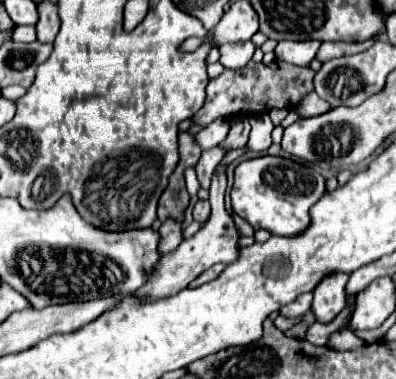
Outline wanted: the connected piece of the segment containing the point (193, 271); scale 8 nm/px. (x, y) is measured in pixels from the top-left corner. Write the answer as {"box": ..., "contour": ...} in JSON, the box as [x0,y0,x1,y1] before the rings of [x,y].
{"box":[128,165,238,301],"contour":[[[218,165],[214,175],[212,175],[212,185],[210,185],[210,205],[212,205],[212,215],[210,219],[202,225],[202,229],[190,237],[190,239],[184,239],[178,249],[174,249],[172,253],[164,255],[158,259],[158,265],[152,269],[150,277],[146,277],[146,285],[142,285],[140,291],[134,291],[134,293],[128,293],[132,297],[138,297],[138,301],[142,301],[142,297],[168,297],[168,295],[174,295],[178,291],[182,291],[184,287],[188,287],[188,283],[192,279],[196,279],[202,271],[210,269],[212,265],[216,263],[224,263],[224,265],[230,265],[232,261],[236,261],[238,257],[238,231],[236,231],[236,225],[232,221],[232,217],[226,213],[224,209],[224,191],[226,191],[226,169],[228,165]]]}

